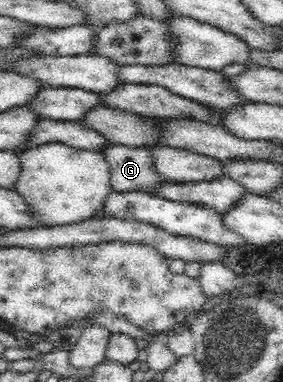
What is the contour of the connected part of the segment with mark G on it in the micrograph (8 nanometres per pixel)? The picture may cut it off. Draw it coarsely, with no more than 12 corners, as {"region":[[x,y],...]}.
{"region":[[112,143],[106,159],[115,191],[151,193],[166,181],[144,148]]}

